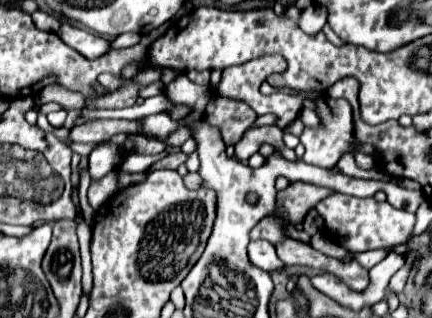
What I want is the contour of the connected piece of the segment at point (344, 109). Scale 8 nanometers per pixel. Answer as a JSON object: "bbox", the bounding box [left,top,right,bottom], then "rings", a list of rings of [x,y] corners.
{"bbox":[301,96,355,168],"rings":[[[323,96],[323,98],[317,100],[317,114],[321,116],[323,124],[319,128],[305,128],[305,132],[301,134],[301,144],[305,146],[303,162],[313,164],[313,166],[321,166],[321,168],[335,168],[335,164],[337,164],[337,160],[341,158],[343,152],[353,152],[351,142],[355,138],[353,138],[351,106],[343,98],[333,100],[329,96]]]}

